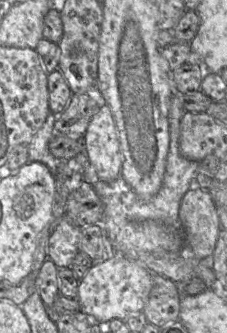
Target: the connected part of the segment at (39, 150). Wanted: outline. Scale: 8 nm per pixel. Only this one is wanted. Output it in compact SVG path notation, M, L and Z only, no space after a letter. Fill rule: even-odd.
M50 112L37 134L28 144L29 162L43 163L54 176L57 174L58 167L61 165L61 160L55 158L49 151L49 142L53 137L53 128L56 117Z

